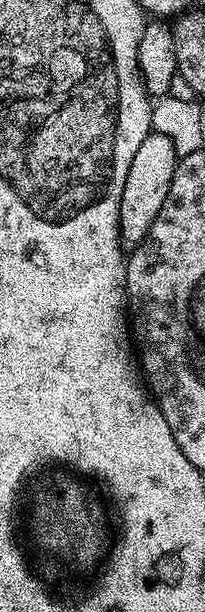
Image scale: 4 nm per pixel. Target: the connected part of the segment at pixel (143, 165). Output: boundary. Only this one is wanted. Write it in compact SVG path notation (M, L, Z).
M150 131L149 136L143 138L143 146L135 150L135 158L131 158L131 170L127 170L123 198L119 202L119 230L122 245L136 246L143 242L143 238L147 238L159 210L163 210L163 202L167 202L167 190L171 190L178 159L171 140L155 131Z

